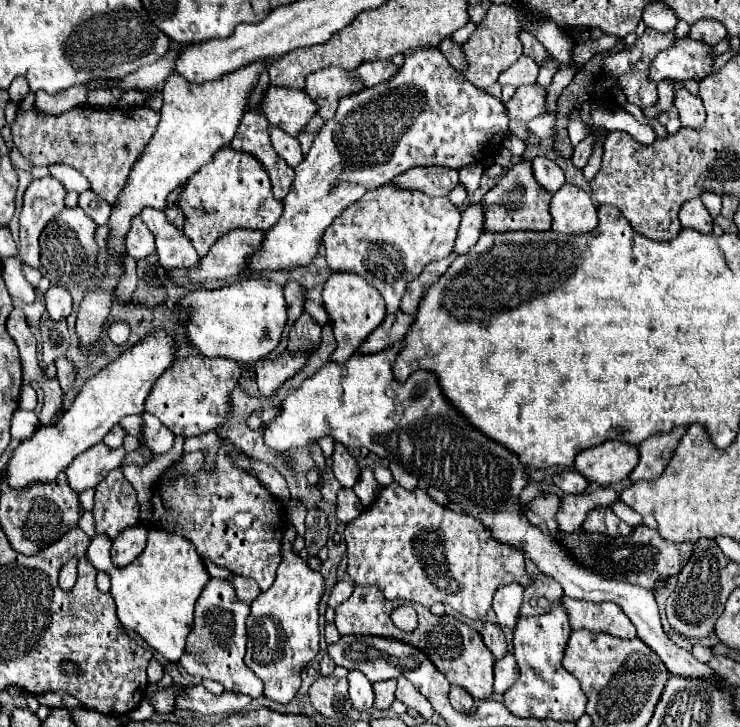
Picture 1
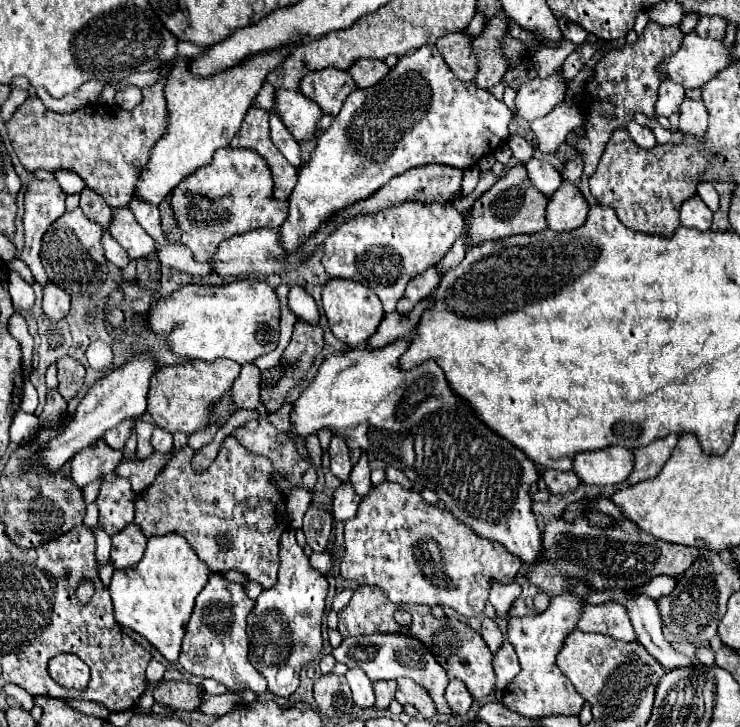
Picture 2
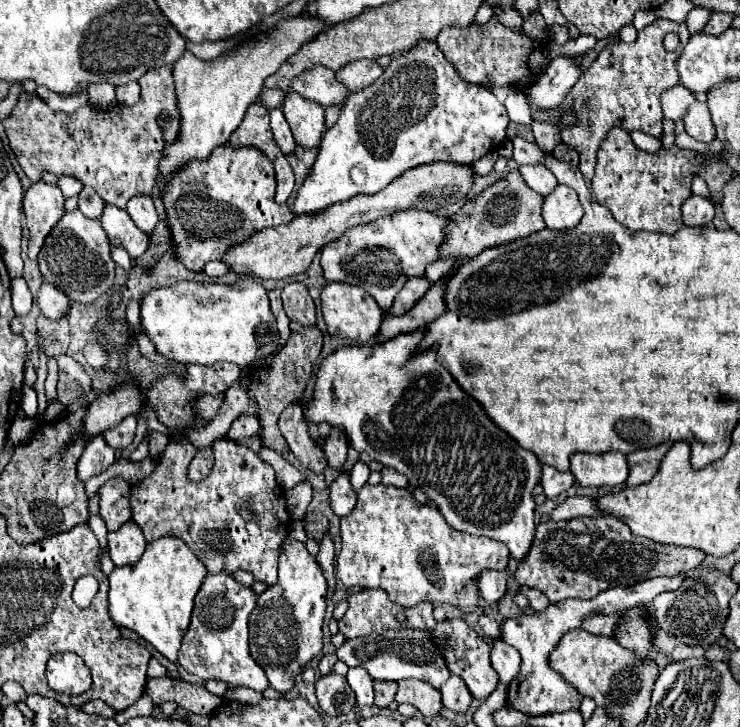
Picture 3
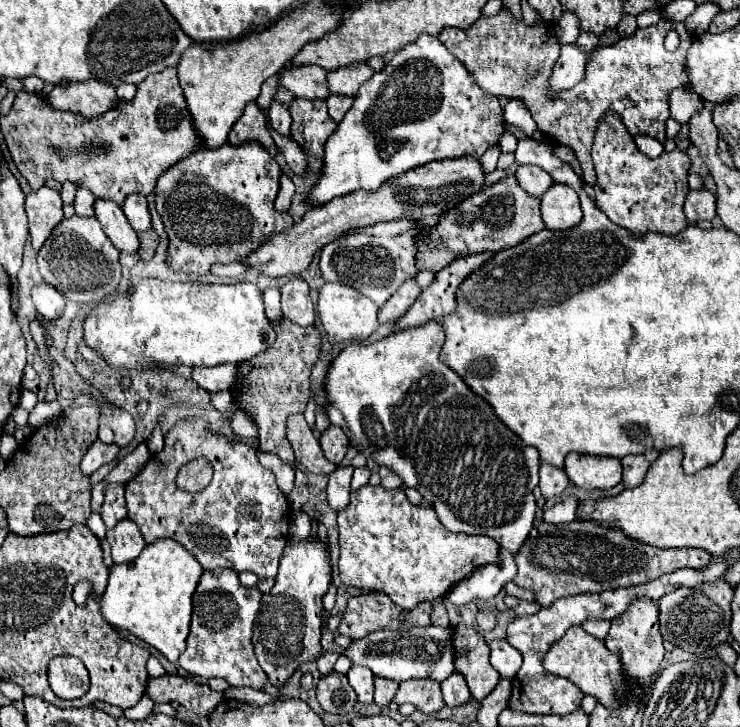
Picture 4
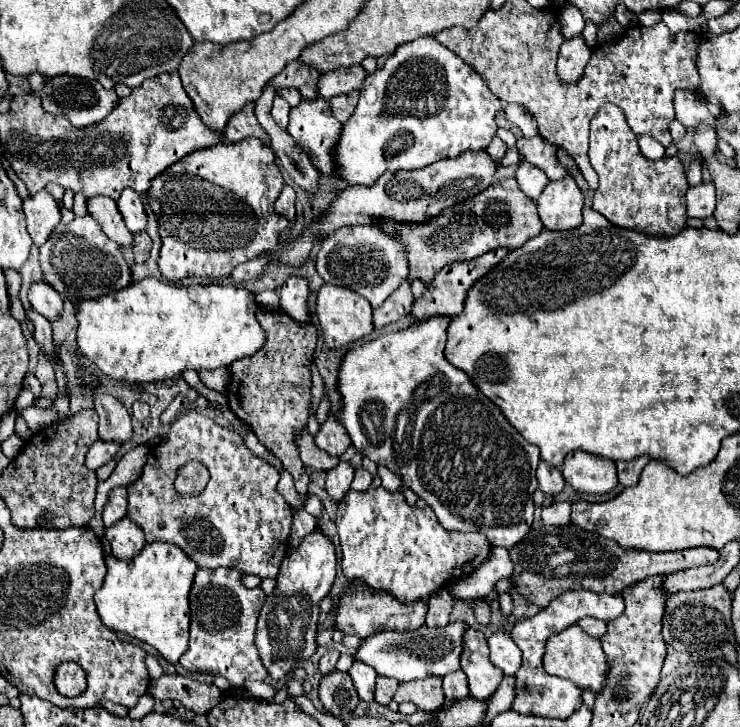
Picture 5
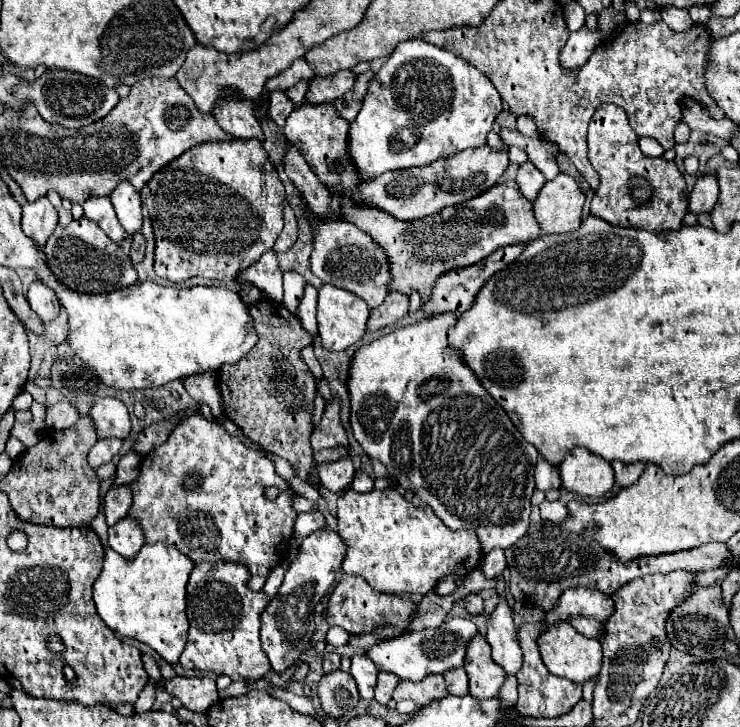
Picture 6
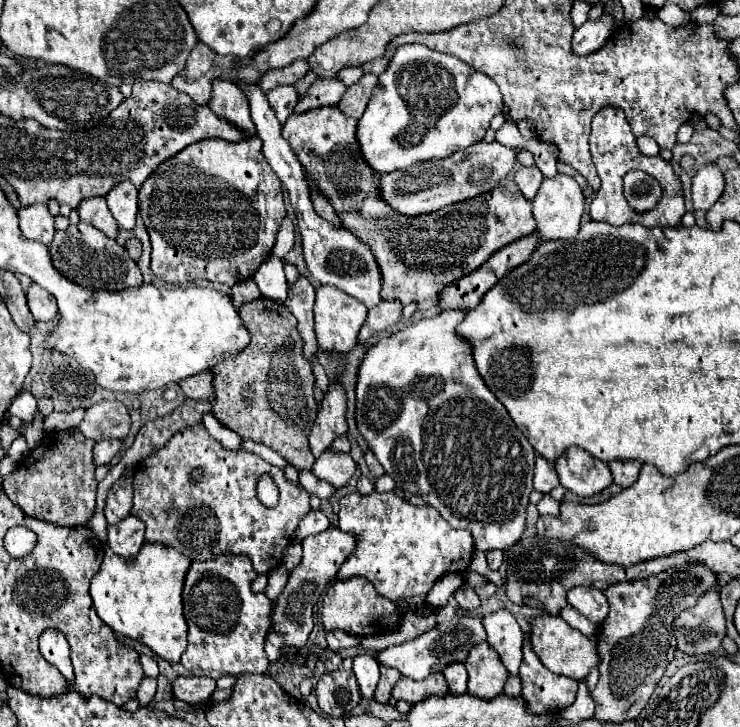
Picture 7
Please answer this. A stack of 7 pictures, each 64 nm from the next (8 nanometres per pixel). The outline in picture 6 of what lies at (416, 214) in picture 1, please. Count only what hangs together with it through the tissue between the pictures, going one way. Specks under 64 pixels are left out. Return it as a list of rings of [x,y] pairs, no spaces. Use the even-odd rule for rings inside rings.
[[[330,220],[318,226],[312,250],[312,272],[322,282],[334,284],[360,296],[362,300],[368,302],[370,308],[376,308],[384,302],[392,280],[386,252],[372,242],[372,236],[368,232],[344,220]]]

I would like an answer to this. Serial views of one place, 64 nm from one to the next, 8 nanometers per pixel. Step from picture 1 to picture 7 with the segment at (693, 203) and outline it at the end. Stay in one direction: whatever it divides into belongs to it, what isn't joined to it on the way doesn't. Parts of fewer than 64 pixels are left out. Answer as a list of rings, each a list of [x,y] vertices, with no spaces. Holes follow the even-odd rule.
[[[706,164],[700,168],[692,180],[692,202],[694,210],[708,212],[708,208],[722,196],[724,178],[722,172],[714,164]]]

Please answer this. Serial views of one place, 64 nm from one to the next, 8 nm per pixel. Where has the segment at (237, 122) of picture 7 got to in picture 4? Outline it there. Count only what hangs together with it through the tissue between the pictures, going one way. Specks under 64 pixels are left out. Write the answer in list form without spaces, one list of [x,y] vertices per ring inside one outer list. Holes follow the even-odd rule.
[[[252,102],[244,108],[244,114],[240,116],[240,120],[236,122],[236,126],[230,130],[230,136],[228,136],[228,142],[232,146],[240,146],[248,140],[256,140],[258,144],[262,144],[272,156],[278,154],[278,148],[268,132],[268,126],[266,126],[266,116],[264,112],[260,112],[258,104]]]

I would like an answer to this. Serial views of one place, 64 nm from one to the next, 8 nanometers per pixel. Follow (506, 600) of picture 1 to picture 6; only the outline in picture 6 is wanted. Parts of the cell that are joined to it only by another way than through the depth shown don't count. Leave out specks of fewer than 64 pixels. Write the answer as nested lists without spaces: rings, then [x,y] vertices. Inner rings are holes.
[[[494,548],[492,552],[486,554],[480,572],[482,572],[486,578],[498,578],[498,576],[504,572],[504,568],[506,568],[506,556],[504,556],[504,550]]]

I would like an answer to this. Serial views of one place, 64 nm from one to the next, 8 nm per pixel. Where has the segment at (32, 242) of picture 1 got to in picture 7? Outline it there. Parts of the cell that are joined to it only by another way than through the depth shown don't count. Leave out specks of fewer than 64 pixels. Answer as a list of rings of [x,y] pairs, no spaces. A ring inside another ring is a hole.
[[[32,204],[18,210],[20,230],[26,238],[38,240],[48,246],[54,236],[54,216],[48,212],[46,204]]]

